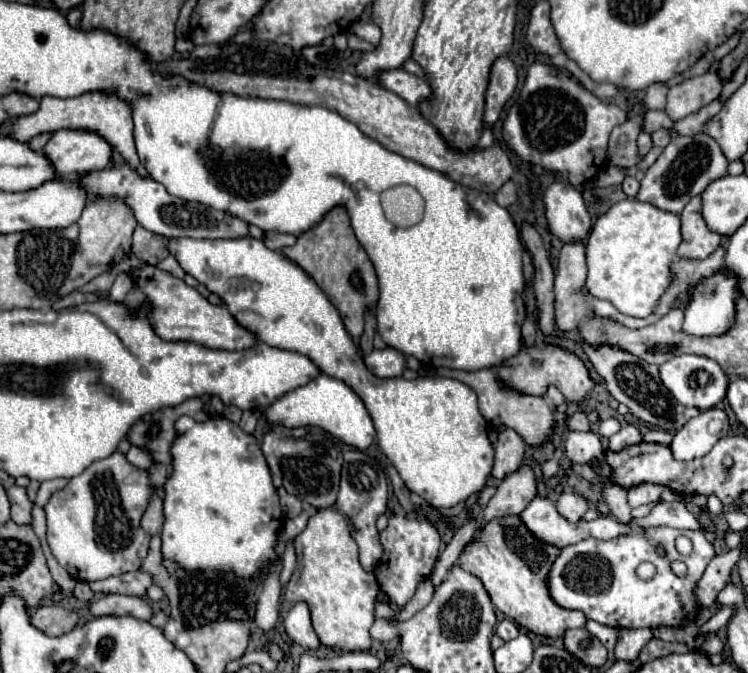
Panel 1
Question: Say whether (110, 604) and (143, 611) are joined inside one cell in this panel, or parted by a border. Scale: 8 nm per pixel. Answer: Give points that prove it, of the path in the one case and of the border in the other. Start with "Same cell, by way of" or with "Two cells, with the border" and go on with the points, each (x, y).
Same cell, by way of (122, 600)

